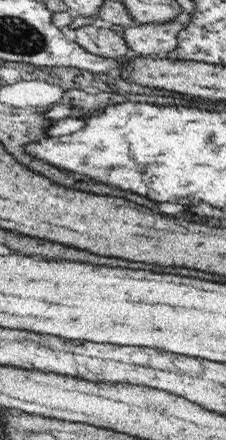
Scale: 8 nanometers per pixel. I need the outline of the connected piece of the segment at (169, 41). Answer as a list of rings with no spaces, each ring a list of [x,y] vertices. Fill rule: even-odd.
[[[175,20],[137,23],[126,27],[121,35],[131,54],[155,57],[158,53],[171,52],[177,47],[177,34],[183,27],[184,24]]]

